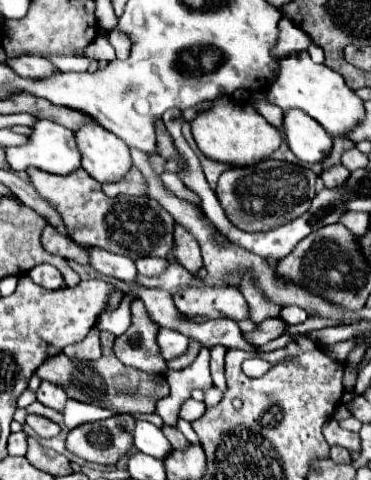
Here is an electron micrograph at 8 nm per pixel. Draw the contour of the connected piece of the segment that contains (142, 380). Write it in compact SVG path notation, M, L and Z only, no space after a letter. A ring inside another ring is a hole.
M100 332L102 342L102 358L98 360L76 360L66 354L58 354L52 360L46 360L44 366L36 370L36 374L42 380L48 380L52 384L58 384L66 390L68 398L88 404L98 404L102 408L110 408L116 412L138 412L138 414L152 414L156 408L156 402L164 396L168 396L168 382L164 374L146 374L136 368L128 368L118 362L118 358L112 354L112 342L114 334Z

